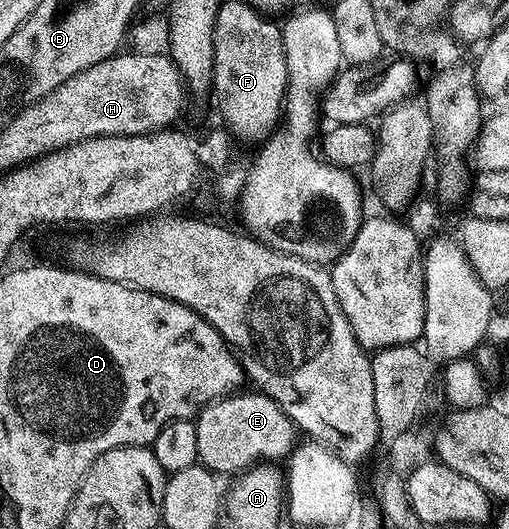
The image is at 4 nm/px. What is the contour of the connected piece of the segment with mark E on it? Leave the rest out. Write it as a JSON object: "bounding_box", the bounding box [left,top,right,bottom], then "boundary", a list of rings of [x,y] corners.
{"bounding_box":[196,393,295,474],"boundary":[[[260,393],[245,394],[228,396],[209,404],[196,418],[198,462],[214,474],[240,472],[262,460],[261,457],[267,457],[269,461],[286,458],[294,446],[295,429],[277,403]]]}

